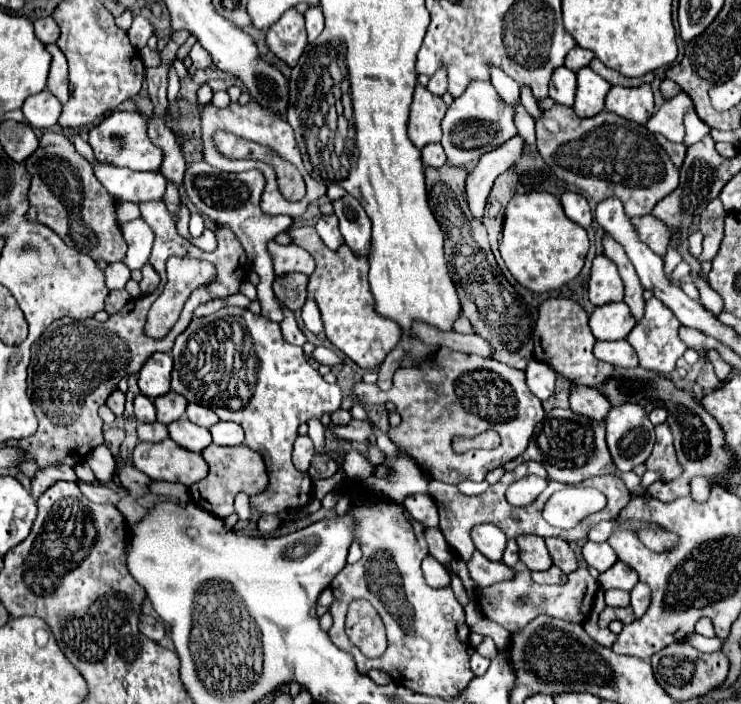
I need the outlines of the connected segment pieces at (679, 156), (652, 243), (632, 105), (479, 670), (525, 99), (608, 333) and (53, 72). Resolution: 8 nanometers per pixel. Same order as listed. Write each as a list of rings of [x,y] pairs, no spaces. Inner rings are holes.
[[[656,135],[656,139],[658,139],[658,143],[664,147],[664,151],[670,155],[670,159],[672,159],[672,163],[676,165],[676,167],[682,167],[682,161],[684,161],[684,157],[686,157],[686,145],[678,145],[678,143],[672,143],[672,141],[668,141],[668,139],[664,139],[664,135]]]
[[[644,215],[644,217],[634,217],[632,223],[636,225],[636,231],[640,235],[640,239],[652,249],[656,251],[660,257],[666,255],[666,247],[668,247],[668,227],[658,221],[656,217],[652,215]]]
[[[650,85],[612,87],[606,95],[606,109],[624,119],[646,123],[654,113],[652,89]]]
[[[472,653],[472,657],[470,657],[470,667],[472,667],[472,673],[474,675],[484,675],[484,671],[488,669],[488,659],[484,659],[482,655],[478,655],[478,653]]]
[[[522,87],[520,89],[522,93],[520,93],[520,99],[522,99],[522,105],[526,107],[526,111],[534,117],[534,119],[538,119],[540,115],[542,115],[542,111],[538,109],[538,105],[536,105],[536,99],[534,99],[534,95],[532,95],[532,91],[528,91],[528,87]]]
[[[606,303],[596,307],[590,315],[590,329],[594,337],[602,341],[624,339],[634,329],[634,325],[636,321],[632,319],[626,303]]]
[[[48,45],[46,47],[52,53],[52,65],[50,65],[50,75],[48,75],[48,91],[60,99],[60,103],[68,101],[68,63],[64,53],[58,49],[58,45]]]

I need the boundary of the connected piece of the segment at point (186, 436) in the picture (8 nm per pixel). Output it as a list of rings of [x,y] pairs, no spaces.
[[[186,417],[180,419],[180,421],[174,421],[168,425],[170,429],[170,437],[186,447],[188,451],[204,451],[204,447],[208,447],[212,443],[212,437],[210,437],[210,431],[206,427],[200,427],[200,425],[194,425],[192,421],[188,421]]]

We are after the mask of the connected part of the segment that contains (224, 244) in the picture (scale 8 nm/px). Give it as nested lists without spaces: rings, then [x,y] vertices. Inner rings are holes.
[[[148,201],[140,203],[140,213],[142,219],[150,225],[150,229],[156,235],[152,255],[150,255],[150,265],[156,269],[160,275],[160,285],[154,293],[130,299],[126,307],[114,315],[106,323],[100,323],[96,319],[86,319],[86,321],[76,321],[70,317],[64,317],[60,321],[54,321],[42,335],[40,339],[32,345],[32,363],[28,367],[28,393],[34,405],[34,413],[40,421],[38,431],[32,437],[20,439],[20,441],[6,441],[6,445],[16,445],[22,447],[28,453],[28,459],[20,465],[20,469],[28,475],[30,479],[34,473],[42,467],[48,465],[76,465],[82,457],[90,453],[94,445],[100,445],[102,439],[102,419],[98,417],[100,405],[106,403],[108,395],[116,389],[118,381],[126,373],[138,373],[140,367],[146,363],[146,359],[154,351],[170,351],[174,339],[188,327],[192,319],[192,311],[210,299],[216,297],[228,297],[232,293],[238,293],[240,279],[246,277],[248,271],[248,259],[242,249],[242,243],[236,239],[232,229],[228,225],[218,225],[216,235],[218,235],[218,249],[212,253],[204,253],[198,247],[190,245],[184,237],[176,233],[174,217],[166,209],[164,201]],[[170,255],[186,255],[186,257],[198,257],[214,263],[216,267],[216,279],[204,287],[198,287],[192,291],[190,299],[184,305],[182,315],[178,317],[176,325],[164,339],[152,339],[144,333],[146,325],[146,315],[154,299],[159,296],[166,283],[166,259]]]

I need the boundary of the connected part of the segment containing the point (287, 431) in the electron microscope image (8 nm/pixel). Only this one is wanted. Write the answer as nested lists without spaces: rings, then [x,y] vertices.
[[[232,307],[232,315],[240,315],[244,319],[244,331],[248,331],[248,339],[252,339],[252,351],[260,359],[260,367],[256,371],[256,387],[252,387],[252,399],[240,407],[240,411],[232,411],[232,407],[212,407],[212,411],[222,421],[234,421],[246,431],[246,445],[256,449],[266,463],[270,485],[264,493],[250,497],[252,509],[260,511],[258,529],[262,533],[270,533],[280,525],[280,511],[296,511],[308,505],[312,497],[312,479],[308,473],[298,471],[292,465],[292,445],[298,435],[298,425],[306,423],[310,417],[320,419],[324,413],[332,413],[342,403],[342,391],[334,383],[326,383],[322,375],[306,361],[302,347],[294,347],[282,339],[280,325],[254,315],[250,309]]]

